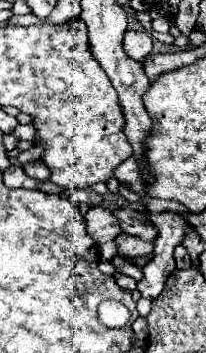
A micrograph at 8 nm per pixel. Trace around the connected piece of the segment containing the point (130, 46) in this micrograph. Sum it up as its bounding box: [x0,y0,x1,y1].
[124,33,152,61]

